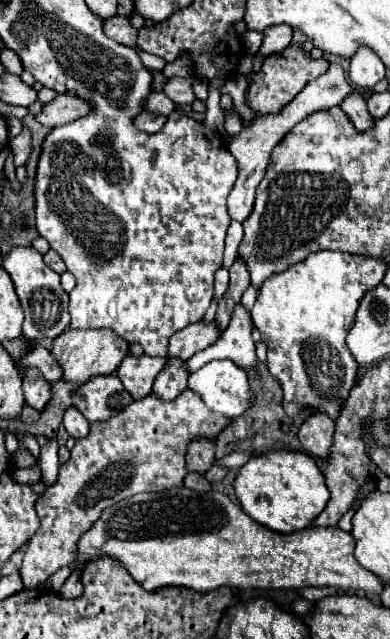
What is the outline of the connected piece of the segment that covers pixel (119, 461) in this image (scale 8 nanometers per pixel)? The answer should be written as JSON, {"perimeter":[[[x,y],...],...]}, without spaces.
{"perimeter":[[[187,388],[171,402],[149,394],[133,400],[117,416],[91,424],[89,434],[77,440],[71,458],[61,464],[59,480],[35,504],[41,526],[29,540],[29,550],[19,568],[23,586],[41,588],[53,572],[69,566],[75,560],[75,542],[107,506],[139,492],[163,492],[183,486],[187,474],[185,452],[191,440],[217,438],[231,422],[231,418],[211,412],[199,394]]]}

